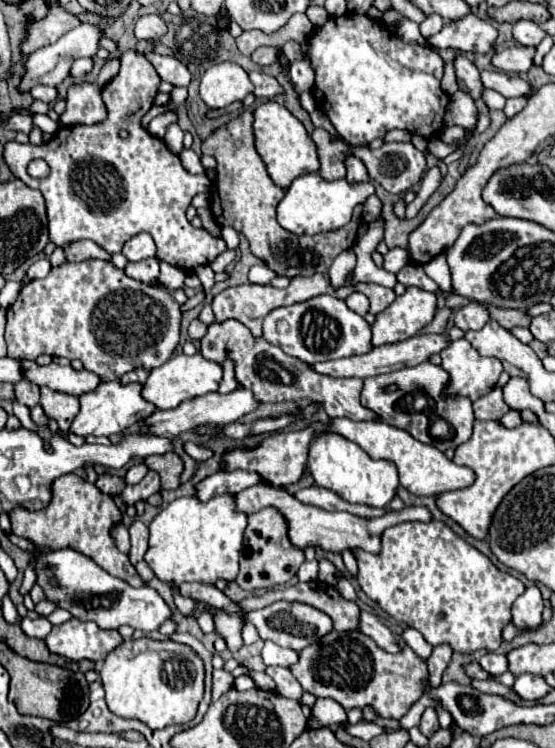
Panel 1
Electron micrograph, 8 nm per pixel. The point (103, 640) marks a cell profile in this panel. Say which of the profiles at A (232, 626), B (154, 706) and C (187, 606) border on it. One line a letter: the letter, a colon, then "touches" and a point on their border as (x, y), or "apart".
A: apart
B: touches (113, 649)
C: apart

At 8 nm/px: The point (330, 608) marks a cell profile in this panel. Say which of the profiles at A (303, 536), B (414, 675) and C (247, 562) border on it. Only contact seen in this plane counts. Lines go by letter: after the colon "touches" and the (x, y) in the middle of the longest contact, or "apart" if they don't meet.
A: apart
B: touches (346, 631)
C: touches (273, 588)

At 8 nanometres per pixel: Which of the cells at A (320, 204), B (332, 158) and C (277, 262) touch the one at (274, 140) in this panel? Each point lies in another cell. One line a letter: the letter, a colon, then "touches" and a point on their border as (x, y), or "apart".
A: touches (299, 176)
B: touches (316, 152)
C: touches (259, 154)

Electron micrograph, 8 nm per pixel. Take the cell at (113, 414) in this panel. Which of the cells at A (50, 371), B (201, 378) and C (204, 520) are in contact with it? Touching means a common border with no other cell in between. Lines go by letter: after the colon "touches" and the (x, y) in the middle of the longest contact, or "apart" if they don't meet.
A: touches (91, 390)
B: touches (146, 399)
C: apart

